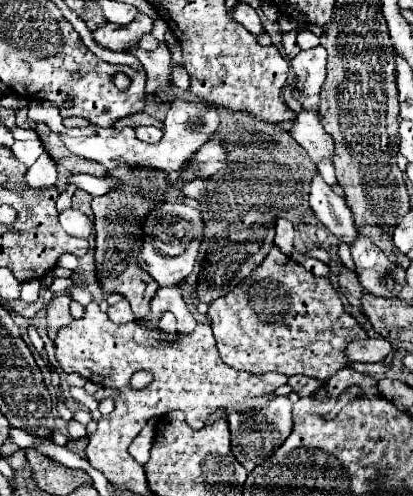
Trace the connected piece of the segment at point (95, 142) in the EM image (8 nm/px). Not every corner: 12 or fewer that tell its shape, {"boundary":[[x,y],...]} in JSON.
{"boundary":[[53,102],[29,120],[107,172],[179,170],[219,126],[213,106],[177,102],[157,144],[133,128],[65,128]]}

